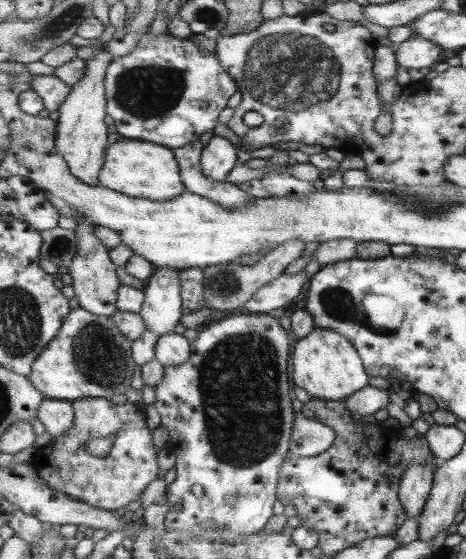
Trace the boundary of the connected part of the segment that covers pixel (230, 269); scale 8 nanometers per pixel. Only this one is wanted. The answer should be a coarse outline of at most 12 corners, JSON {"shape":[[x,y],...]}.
{"shape":[[293,239],[252,267],[222,263],[204,271],[208,308],[244,310],[304,251]]}

